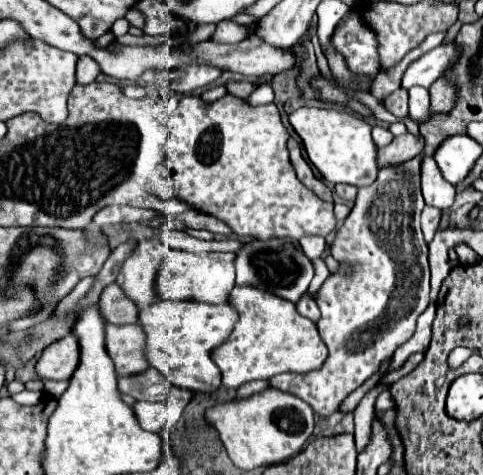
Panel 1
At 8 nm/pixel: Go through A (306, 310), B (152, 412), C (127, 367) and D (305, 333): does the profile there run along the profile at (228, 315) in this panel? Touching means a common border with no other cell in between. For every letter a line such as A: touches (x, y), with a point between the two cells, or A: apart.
A: apart
B: apart
C: touches (143, 344)
D: touches (224, 341)

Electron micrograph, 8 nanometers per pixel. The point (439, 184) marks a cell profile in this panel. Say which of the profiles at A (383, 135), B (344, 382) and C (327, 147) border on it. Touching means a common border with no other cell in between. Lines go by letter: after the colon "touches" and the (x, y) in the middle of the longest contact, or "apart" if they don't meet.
A: apart
B: touches (419, 180)
C: apart

